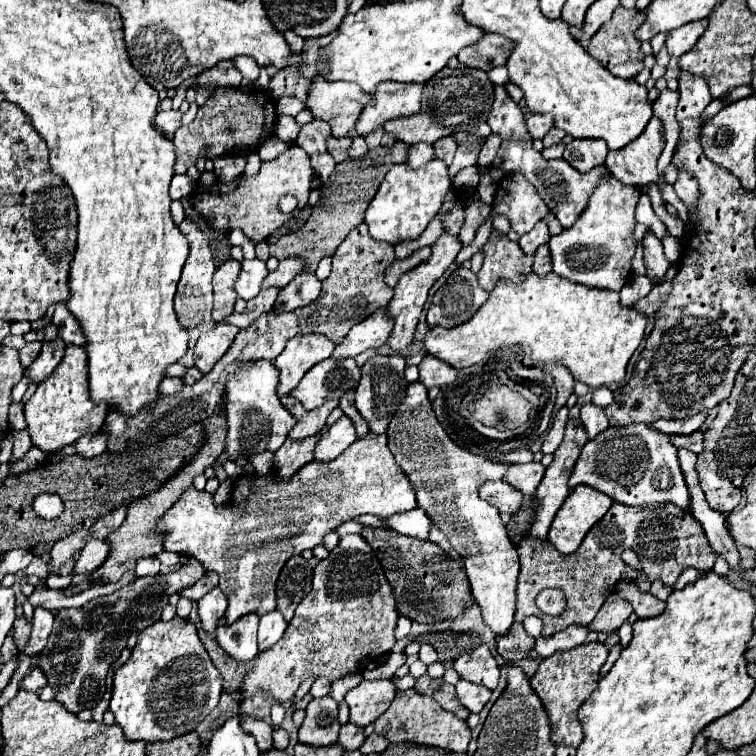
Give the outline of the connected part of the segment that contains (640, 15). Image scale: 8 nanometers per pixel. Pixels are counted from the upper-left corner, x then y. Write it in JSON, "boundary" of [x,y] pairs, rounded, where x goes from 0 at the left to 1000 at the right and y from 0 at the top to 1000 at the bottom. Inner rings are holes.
{"boundary":[[[816,9],[808,28],[803,28],[803,33],[798,33],[782,52],[782,60],[776,65],[776,70],[782,75],[787,75],[790,81],[795,81],[808,97],[813,97],[816,102],[824,102],[824,104],[835,104],[840,99],[845,99],[845,94],[851,91],[851,78],[853,78],[853,70],[848,67],[848,57],[845,52],[840,49],[840,41],[845,38],[845,33],[853,28],[853,20],[856,20],[856,12],[851,15],[832,15],[827,9]]]}

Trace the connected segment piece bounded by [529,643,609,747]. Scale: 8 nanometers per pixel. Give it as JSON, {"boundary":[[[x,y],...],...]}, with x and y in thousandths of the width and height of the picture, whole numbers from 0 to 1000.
{"boundary":[[[779,851],[779,853],[766,853],[761,858],[745,861],[745,864],[731,864],[729,869],[718,872],[718,877],[710,882],[708,893],[700,898],[705,914],[716,925],[726,959],[729,959],[729,980],[734,985],[753,985],[763,988],[766,980],[771,980],[771,967],[769,956],[763,948],[763,938],[776,927],[776,922],[787,914],[792,903],[792,885],[800,877],[806,861],[798,851]]]}

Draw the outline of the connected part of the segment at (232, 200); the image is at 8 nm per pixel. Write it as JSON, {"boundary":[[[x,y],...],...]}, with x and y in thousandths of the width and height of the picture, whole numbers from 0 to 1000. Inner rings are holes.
{"boundary":[[[388,192],[382,200],[377,200],[374,205],[369,205],[361,213],[345,216],[345,224],[340,231],[335,234],[313,234],[303,242],[292,242],[292,239],[282,239],[282,245],[258,245],[258,279],[276,292],[276,298],[284,306],[306,306],[306,303],[321,303],[324,313],[332,316],[335,321],[345,321],[351,319],[364,303],[369,303],[377,292],[388,290],[393,284],[393,279],[398,279],[406,271],[409,255],[411,255],[411,216],[406,202],[401,202],[401,197],[396,197],[393,192]],[[372,258],[390,258],[396,263],[396,274],[390,282],[372,282],[366,276],[366,266]]]}

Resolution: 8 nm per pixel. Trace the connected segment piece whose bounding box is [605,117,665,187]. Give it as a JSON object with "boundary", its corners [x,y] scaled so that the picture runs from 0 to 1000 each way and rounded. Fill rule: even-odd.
{"boundary":[[[864,155],[856,171],[829,194],[806,200],[803,224],[827,245],[848,247],[872,237],[869,210],[880,194],[880,176],[872,155]]]}

